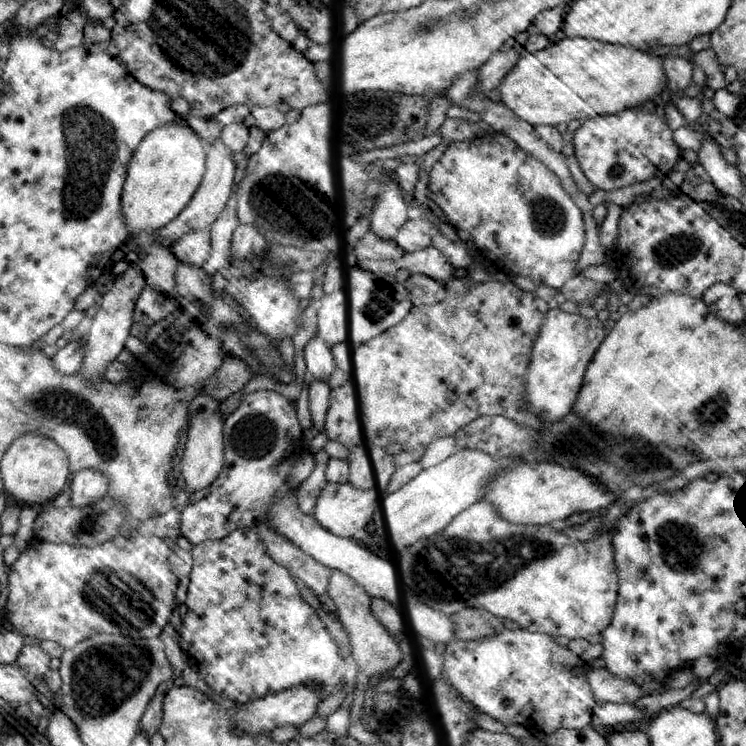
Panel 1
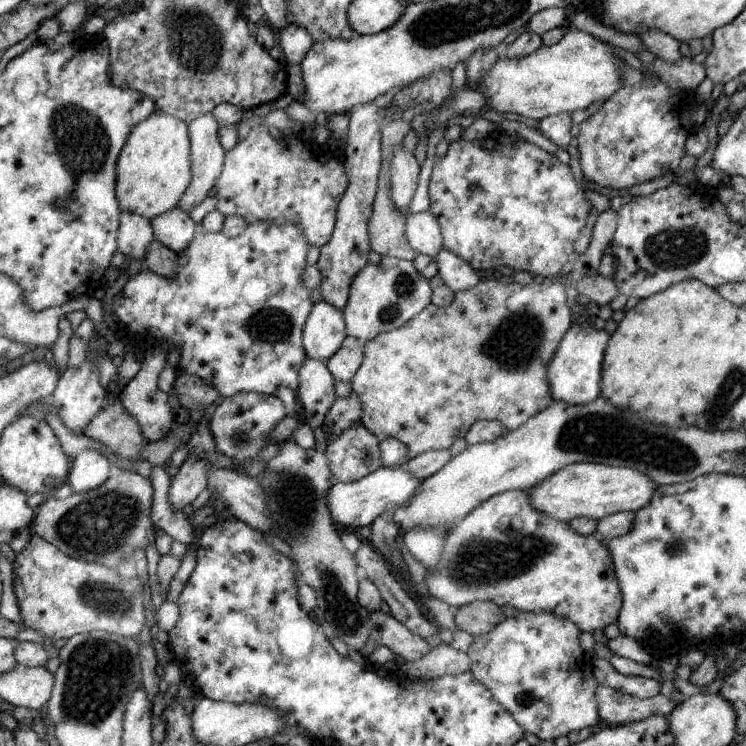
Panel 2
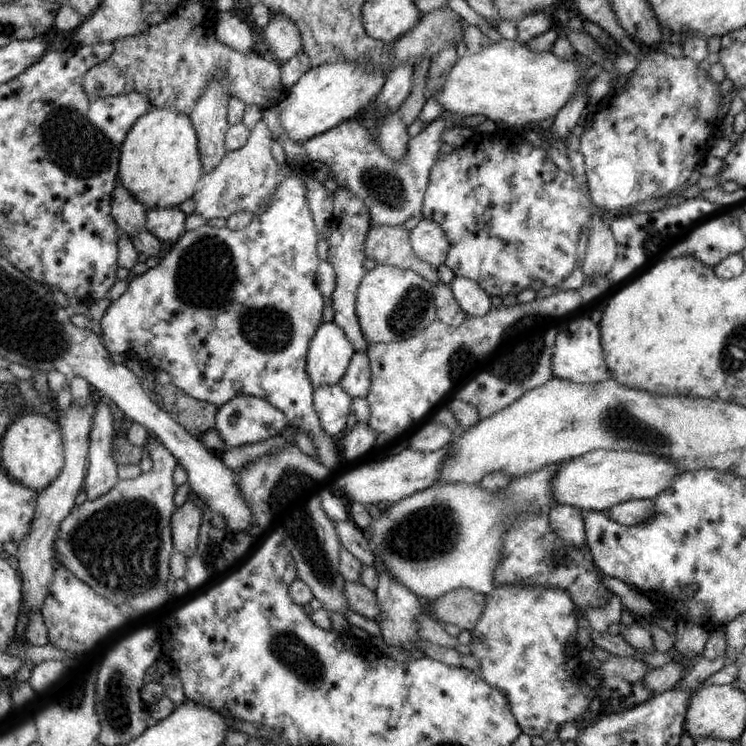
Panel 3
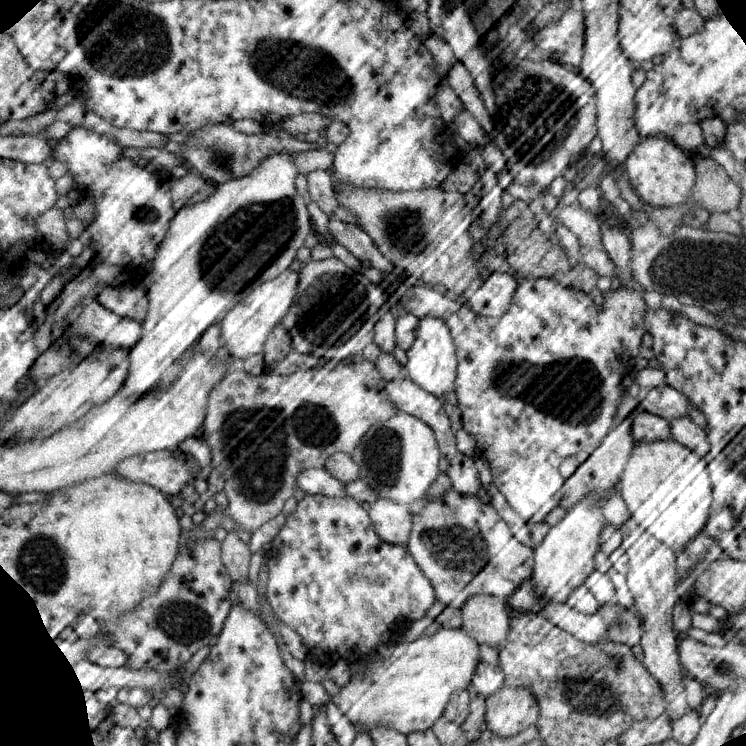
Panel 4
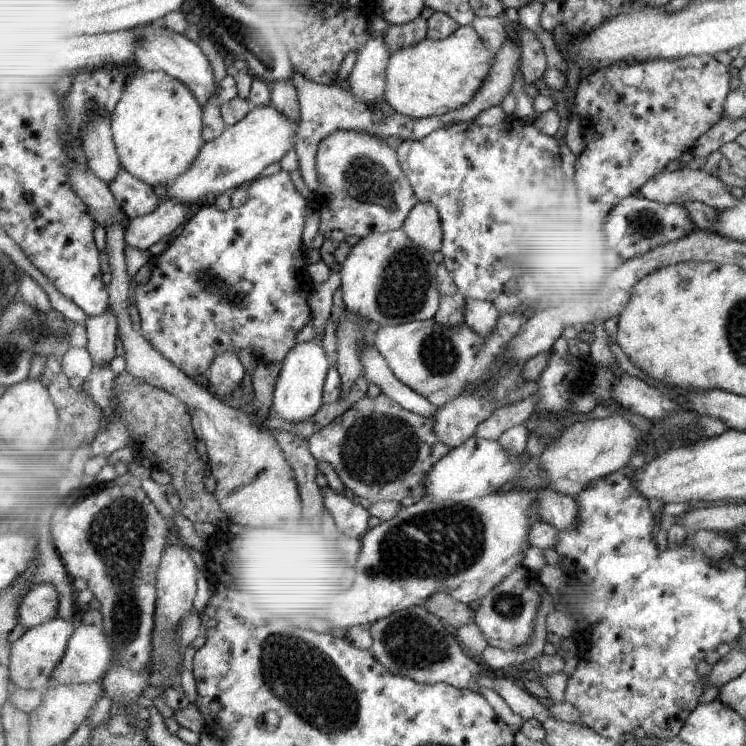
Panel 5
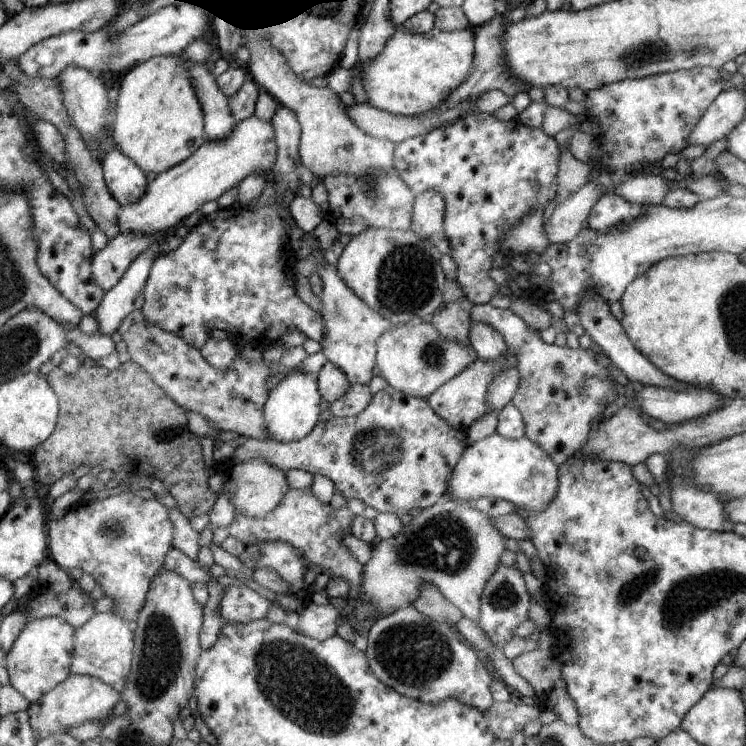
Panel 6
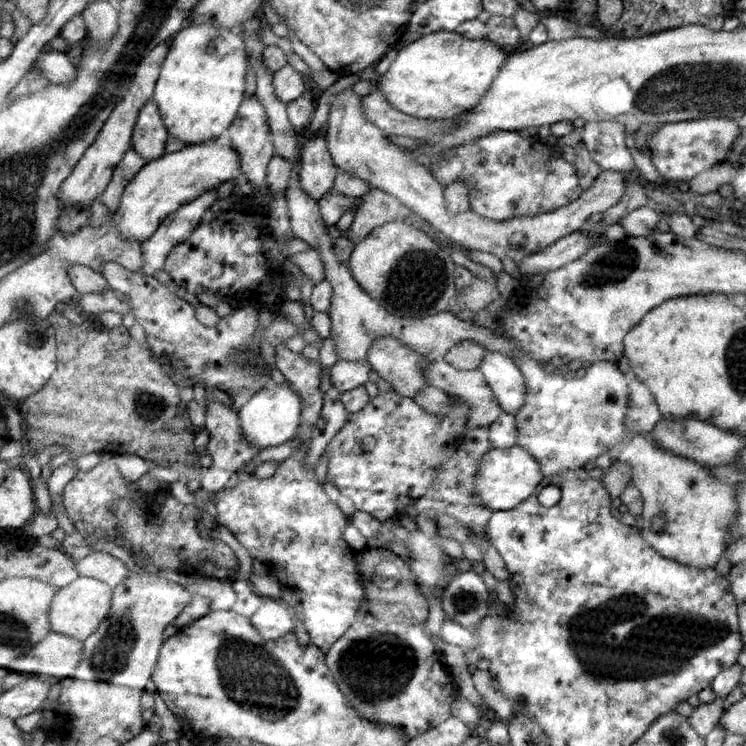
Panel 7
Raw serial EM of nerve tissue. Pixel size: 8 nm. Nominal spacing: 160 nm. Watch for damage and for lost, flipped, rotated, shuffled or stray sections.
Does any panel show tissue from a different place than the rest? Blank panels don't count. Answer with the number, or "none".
none

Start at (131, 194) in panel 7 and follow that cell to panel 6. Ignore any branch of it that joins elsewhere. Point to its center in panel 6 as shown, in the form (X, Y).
(172, 198)

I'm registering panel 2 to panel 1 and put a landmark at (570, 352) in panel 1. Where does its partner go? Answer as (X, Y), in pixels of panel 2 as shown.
(577, 351)

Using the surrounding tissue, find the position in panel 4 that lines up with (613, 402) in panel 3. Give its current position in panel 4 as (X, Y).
(130, 442)

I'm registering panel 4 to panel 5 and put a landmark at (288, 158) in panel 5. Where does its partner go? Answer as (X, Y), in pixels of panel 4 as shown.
(542, 531)

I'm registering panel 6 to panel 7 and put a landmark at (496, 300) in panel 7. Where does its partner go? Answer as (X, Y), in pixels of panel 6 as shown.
(486, 285)

